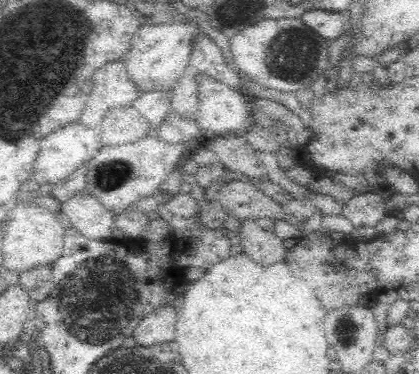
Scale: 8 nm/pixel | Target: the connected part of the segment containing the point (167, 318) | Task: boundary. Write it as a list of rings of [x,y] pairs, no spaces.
[[[168,302],[159,310],[146,315],[130,333],[133,341],[138,347],[174,341],[177,311],[177,305]]]

